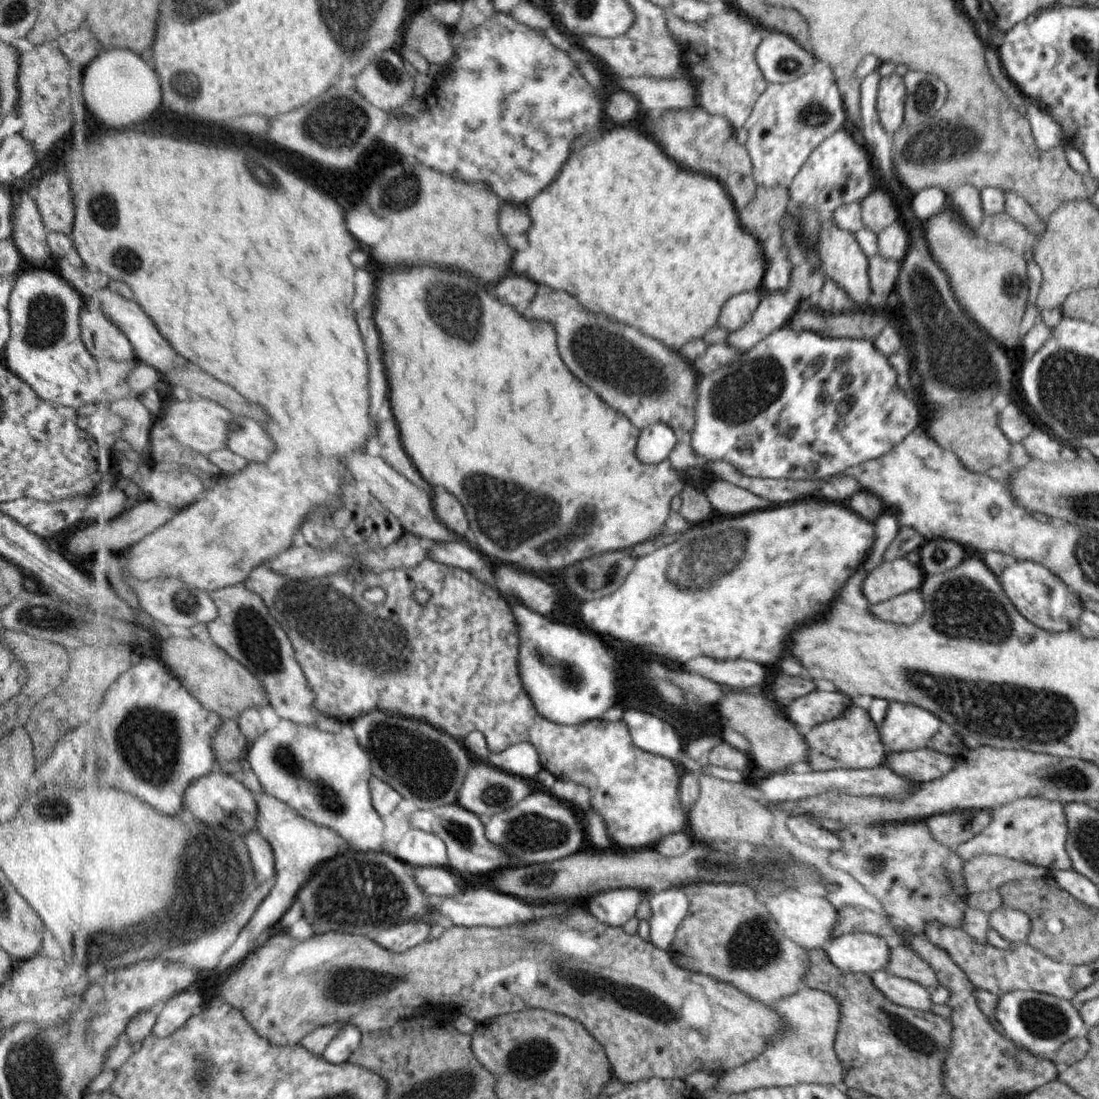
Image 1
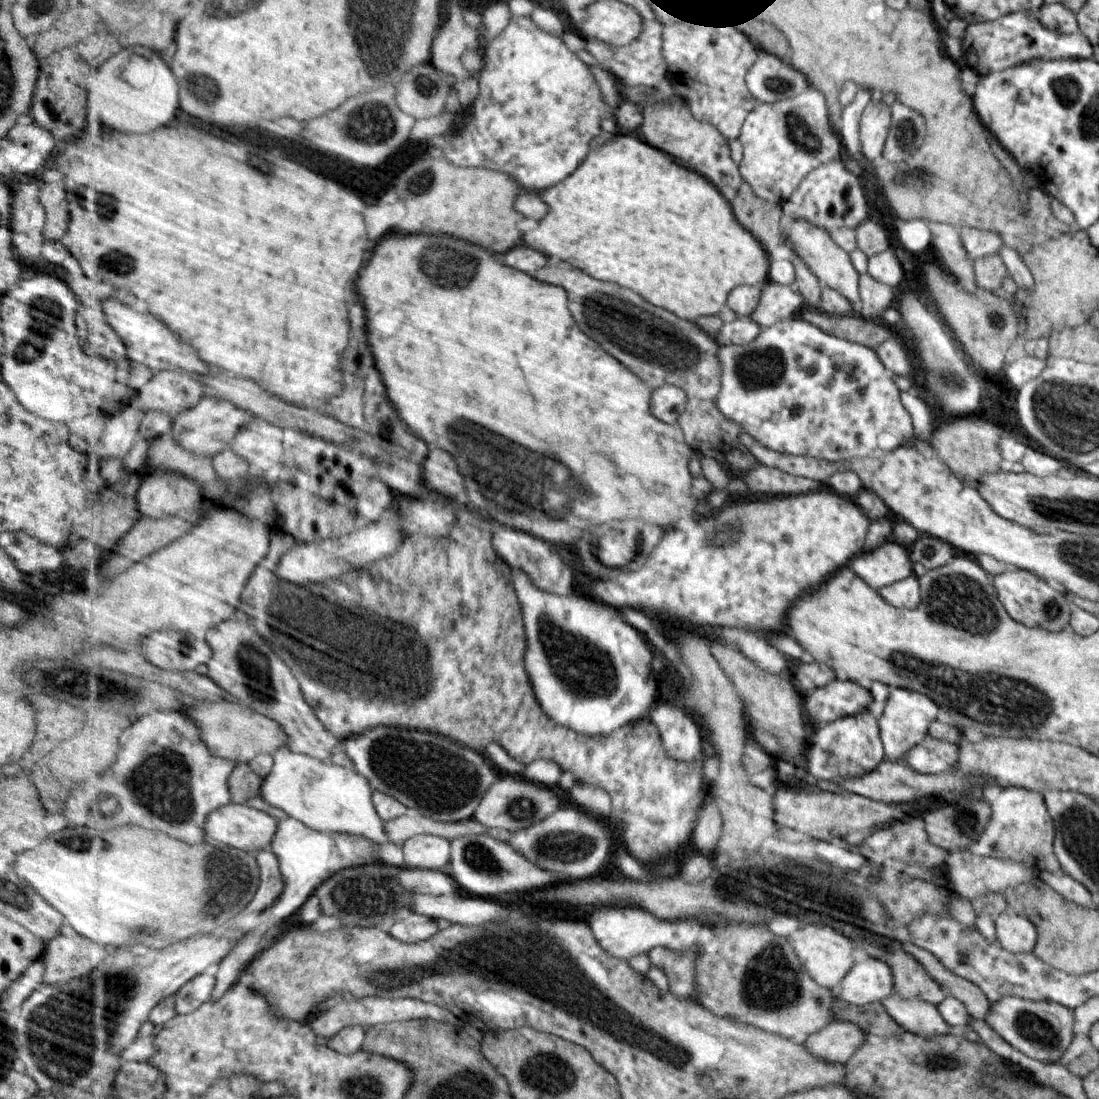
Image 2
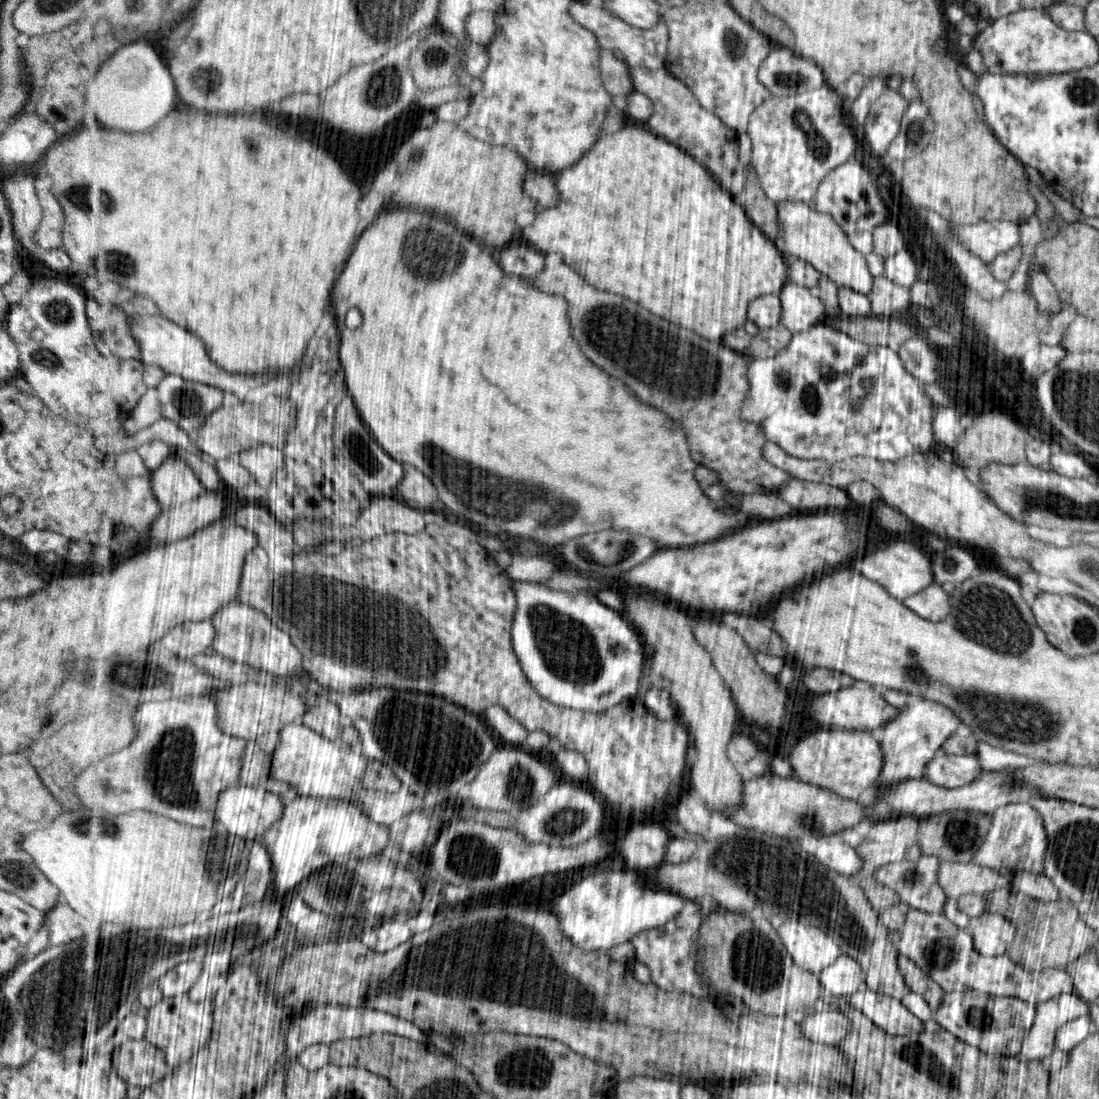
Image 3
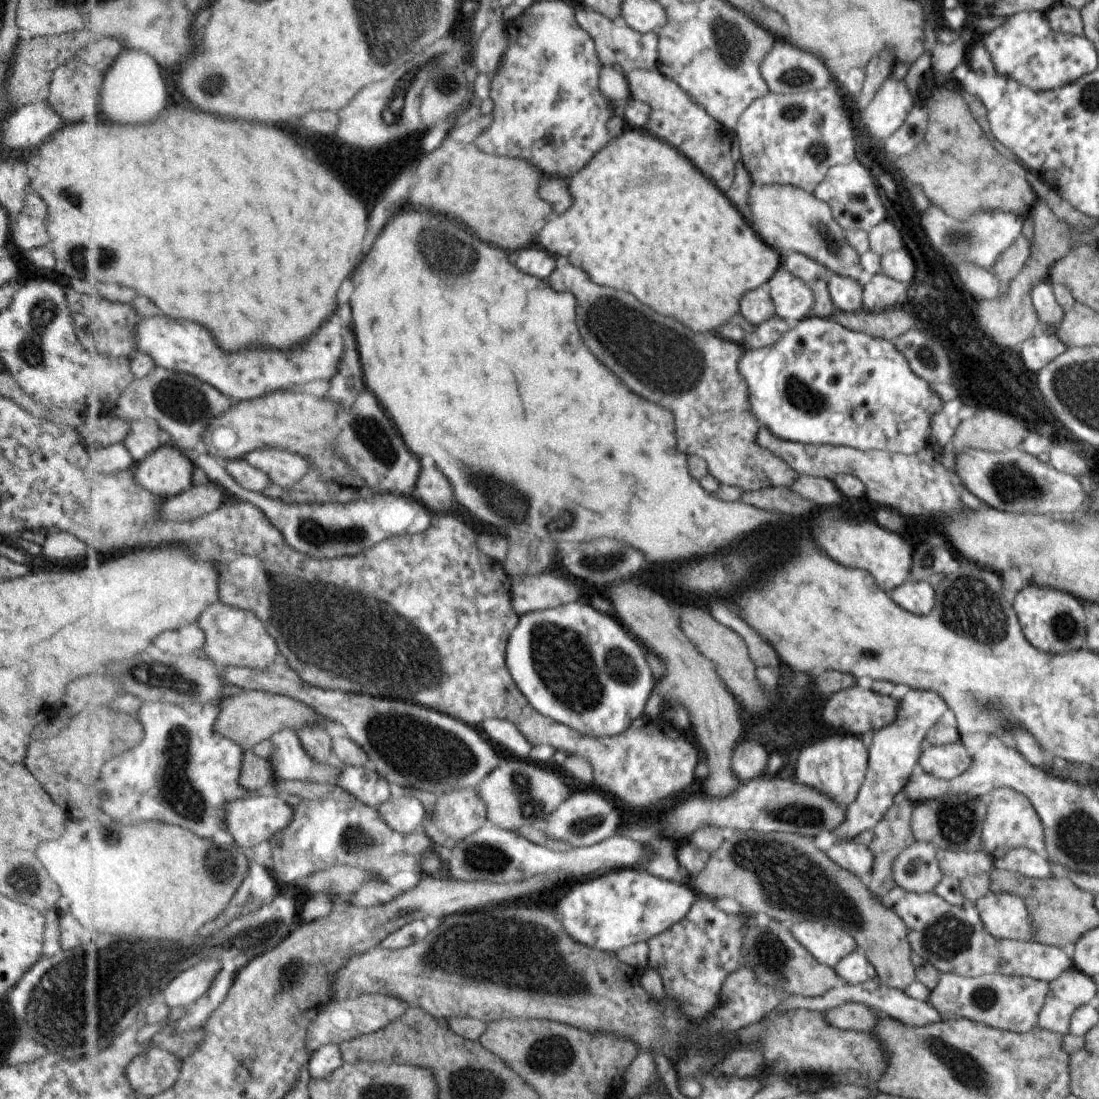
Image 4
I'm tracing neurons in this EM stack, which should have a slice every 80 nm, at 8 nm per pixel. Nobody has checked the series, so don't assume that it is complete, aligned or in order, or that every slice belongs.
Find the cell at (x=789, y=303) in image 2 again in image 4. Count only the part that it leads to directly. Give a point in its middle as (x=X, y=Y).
(x=792, y=298)

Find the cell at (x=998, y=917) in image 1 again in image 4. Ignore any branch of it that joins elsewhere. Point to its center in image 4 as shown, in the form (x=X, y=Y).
(x=1004, y=916)

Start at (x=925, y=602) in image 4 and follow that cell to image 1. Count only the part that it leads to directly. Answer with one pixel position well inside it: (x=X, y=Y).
(x=903, y=609)

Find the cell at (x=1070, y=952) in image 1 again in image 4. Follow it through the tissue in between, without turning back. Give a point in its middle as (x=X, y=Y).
(x=1060, y=914)

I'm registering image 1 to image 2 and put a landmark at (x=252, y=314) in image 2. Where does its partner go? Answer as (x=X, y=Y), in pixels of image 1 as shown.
(x=255, y=329)

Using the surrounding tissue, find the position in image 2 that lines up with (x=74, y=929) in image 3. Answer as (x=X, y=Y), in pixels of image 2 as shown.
(x=81, y=953)

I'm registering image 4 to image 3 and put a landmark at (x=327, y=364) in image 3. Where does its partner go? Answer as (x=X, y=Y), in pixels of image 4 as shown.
(x=349, y=363)

